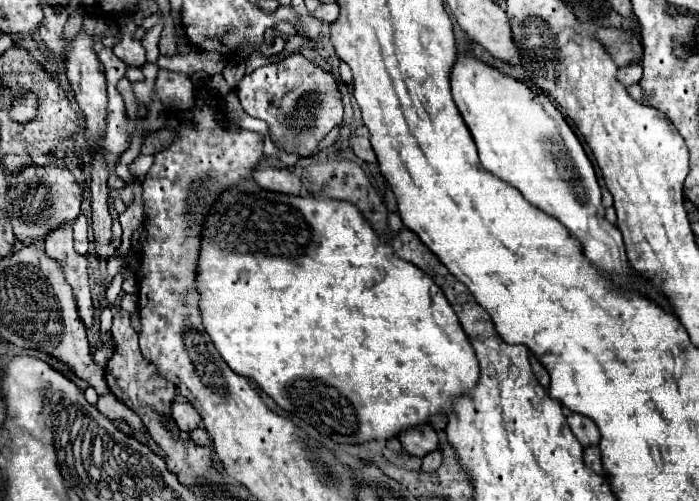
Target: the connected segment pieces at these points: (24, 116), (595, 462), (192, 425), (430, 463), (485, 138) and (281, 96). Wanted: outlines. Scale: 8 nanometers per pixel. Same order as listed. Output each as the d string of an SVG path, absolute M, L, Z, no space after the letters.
M20 93L14 97L12 107L10 107L10 117L16 123L26 123L32 121L38 113L38 95L36 93Z
M590 445L584 449L584 463L596 473L604 473L602 461L600 461L600 449L596 445Z
M180 401L172 403L172 419L182 431L192 431L202 423L198 411L190 403L180 403Z
M438 447L436 451L432 451L432 453L428 453L428 455L424 457L424 461L422 461L422 471L432 473L432 471L440 465L440 459L442 459L442 451L440 451L440 447Z
M458 53L450 73L454 103L464 117L480 155L480 163L492 175L516 187L532 205L556 217L582 243L584 255L598 269L612 275L620 289L646 291L628 275L628 259L622 235L604 217L602 193L594 167L576 133L558 107L528 83L514 79L468 53Z
M294 53L280 63L268 63L254 69L252 75L246 75L236 85L236 95L250 117L268 123L270 133L276 137L276 147L286 153L312 153L332 127L342 123L344 105L334 77L300 53Z

